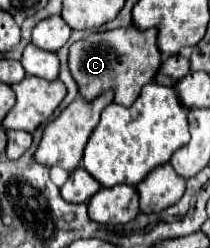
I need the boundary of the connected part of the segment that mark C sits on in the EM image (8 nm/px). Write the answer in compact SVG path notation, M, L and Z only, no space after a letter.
M134 25L88 33L84 39L72 43L68 51L68 69L78 83L80 97L94 101L104 91L114 91L114 103L124 107L130 107L140 89L154 81L154 73L158 71L160 63L162 57L156 45L156 29L138 31Z

